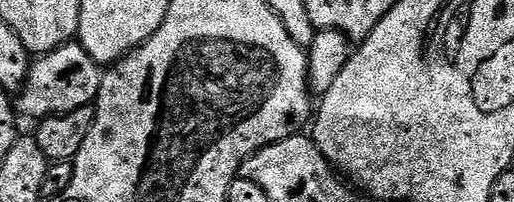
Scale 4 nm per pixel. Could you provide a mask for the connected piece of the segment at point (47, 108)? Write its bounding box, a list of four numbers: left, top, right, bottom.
[17,41,103,121]

